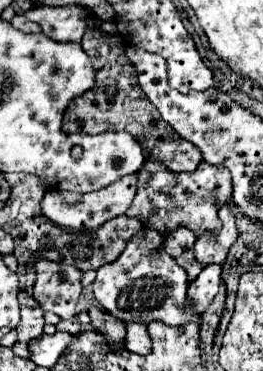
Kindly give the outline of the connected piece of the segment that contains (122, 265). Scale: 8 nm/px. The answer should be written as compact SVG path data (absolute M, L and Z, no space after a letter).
M143 227L131 241L117 261L101 265L97 269L97 279L93 281L95 299L113 317L129 323L149 325L151 321L163 321L167 325L179 327L187 323L187 273L179 269L177 261L165 253L163 245L155 247L155 229Z

